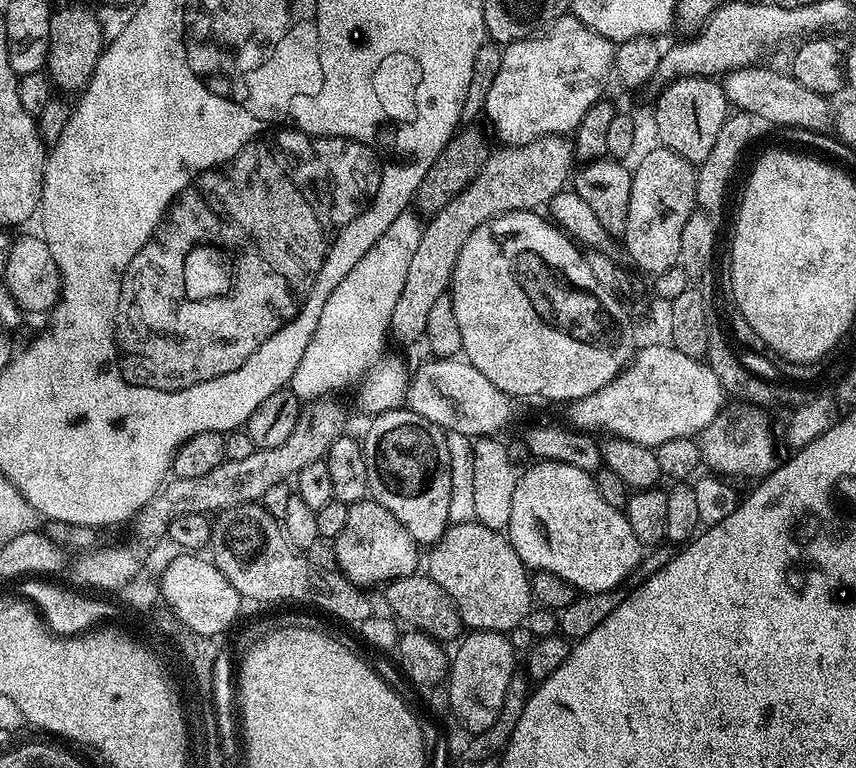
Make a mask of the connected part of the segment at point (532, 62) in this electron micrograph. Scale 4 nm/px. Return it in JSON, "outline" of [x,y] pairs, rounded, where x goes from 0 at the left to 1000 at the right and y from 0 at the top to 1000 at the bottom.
{"outline":[[[669,18],[657,21],[630,44],[588,59],[582,96],[577,112],[572,112],[572,122],[568,122],[564,150],[581,167],[579,177],[589,190],[624,185],[634,177],[672,173],[675,159],[680,159],[680,148],[702,129],[704,104],[713,99],[716,89],[717,57],[714,52],[695,43]]]}

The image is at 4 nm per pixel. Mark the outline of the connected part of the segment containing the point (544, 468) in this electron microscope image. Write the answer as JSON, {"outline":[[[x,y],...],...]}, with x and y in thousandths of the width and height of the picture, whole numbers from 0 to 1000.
{"outline":[[[626,599],[604,618],[591,697],[613,740],[647,747],[678,773],[721,770],[723,760],[746,741],[750,728],[750,711],[736,690],[734,673],[725,663],[703,654],[693,616],[661,602]]]}

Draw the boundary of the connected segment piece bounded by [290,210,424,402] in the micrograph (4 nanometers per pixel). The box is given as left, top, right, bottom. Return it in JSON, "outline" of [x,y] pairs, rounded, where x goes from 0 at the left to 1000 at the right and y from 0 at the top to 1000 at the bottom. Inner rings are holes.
{"outline":[[[485,275],[465,279],[451,305],[423,331],[418,346],[390,372],[386,388],[381,388],[381,398],[376,398],[376,414],[371,414],[362,451],[357,451],[357,461],[353,461],[353,471],[348,471],[348,482],[341,488],[340,508],[352,522],[387,517],[396,505],[409,504],[425,479],[435,479],[443,471],[449,441],[456,438],[460,401],[465,398],[470,372],[474,372],[474,346],[479,331],[488,322],[494,298],[492,283]]]}

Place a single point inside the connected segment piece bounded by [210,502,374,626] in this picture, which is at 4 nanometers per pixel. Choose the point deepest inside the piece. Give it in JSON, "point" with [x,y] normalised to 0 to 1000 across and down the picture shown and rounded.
{"point":[291,712]}

